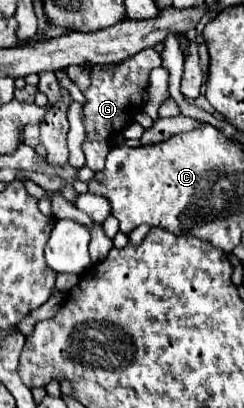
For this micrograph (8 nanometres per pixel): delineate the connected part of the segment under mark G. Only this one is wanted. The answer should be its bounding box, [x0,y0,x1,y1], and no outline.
[82,49,162,171]

